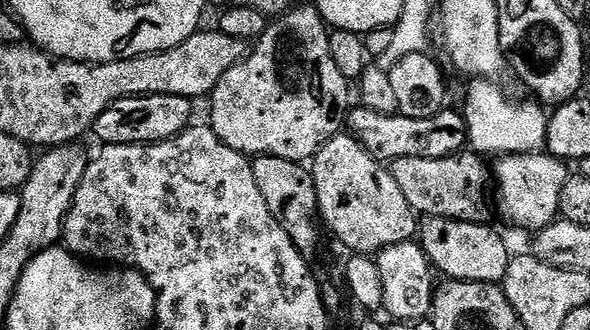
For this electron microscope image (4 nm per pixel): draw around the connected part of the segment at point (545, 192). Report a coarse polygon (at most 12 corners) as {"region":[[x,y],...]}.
{"region":[[546,152],[493,166],[497,210],[540,232],[559,218],[568,163]]}

